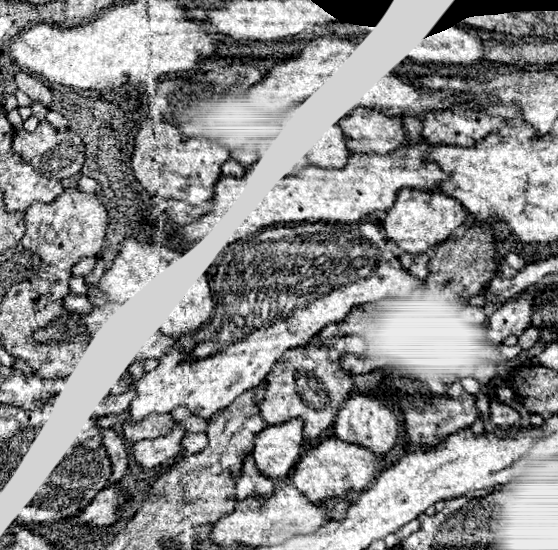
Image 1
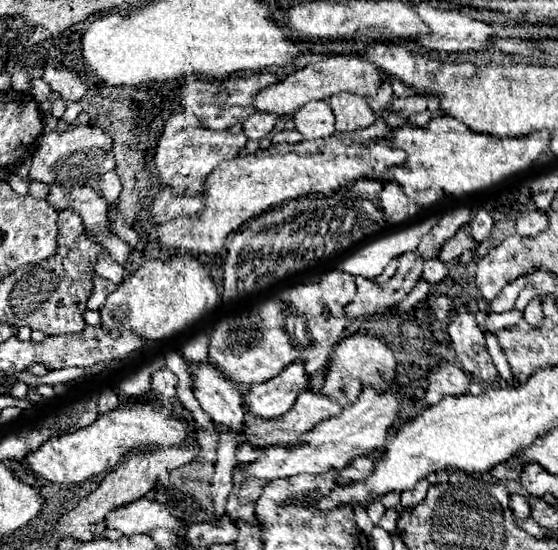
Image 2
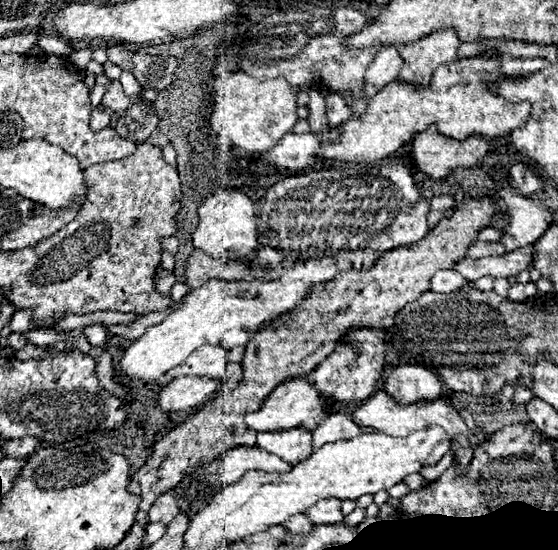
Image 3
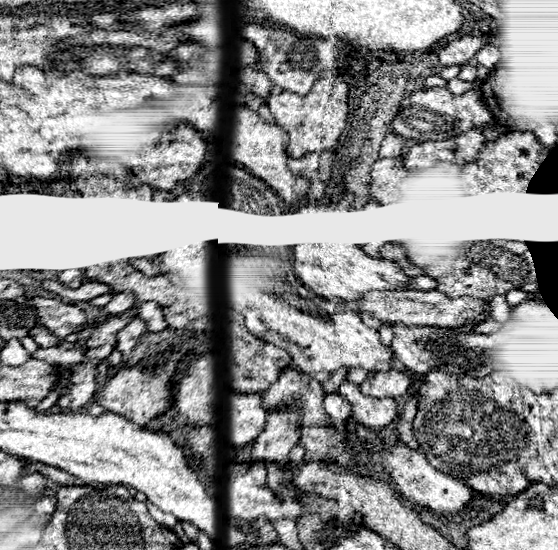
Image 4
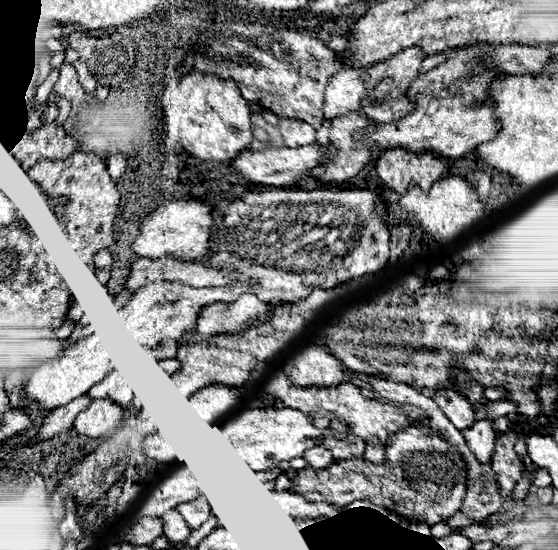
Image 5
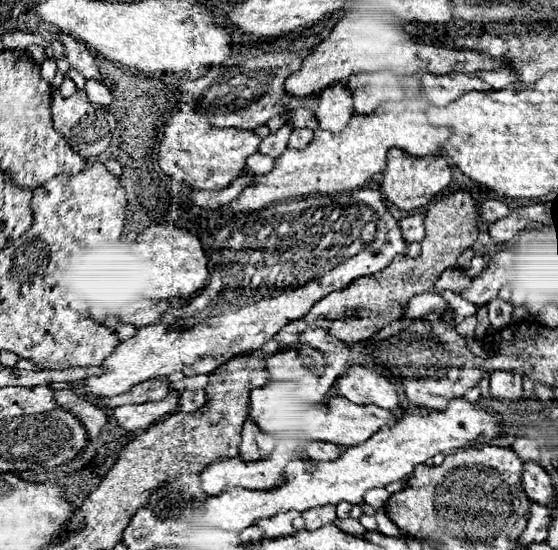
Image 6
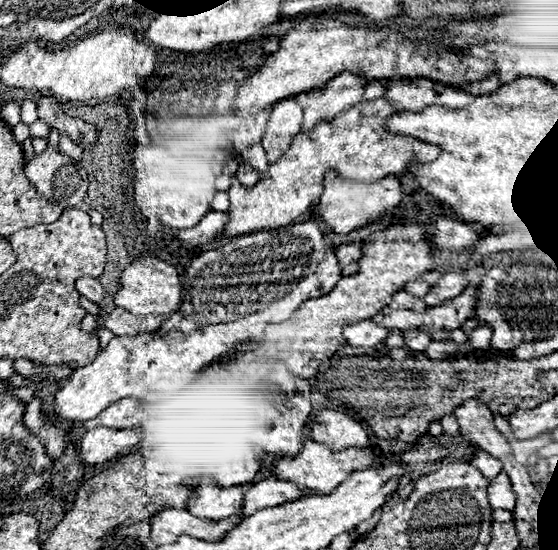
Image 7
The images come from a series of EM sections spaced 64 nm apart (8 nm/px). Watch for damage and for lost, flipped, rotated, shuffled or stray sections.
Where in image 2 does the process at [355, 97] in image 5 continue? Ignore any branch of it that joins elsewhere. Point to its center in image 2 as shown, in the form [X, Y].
[315, 121]

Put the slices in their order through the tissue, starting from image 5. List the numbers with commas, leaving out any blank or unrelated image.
5, 3, 7, 6, 1, 4, 2

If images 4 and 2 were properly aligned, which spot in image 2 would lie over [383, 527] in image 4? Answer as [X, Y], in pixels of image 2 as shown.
[130, 492]

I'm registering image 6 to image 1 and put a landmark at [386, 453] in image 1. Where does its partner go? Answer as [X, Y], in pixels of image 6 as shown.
[386, 409]

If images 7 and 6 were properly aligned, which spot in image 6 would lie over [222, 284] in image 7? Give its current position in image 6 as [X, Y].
[258, 253]

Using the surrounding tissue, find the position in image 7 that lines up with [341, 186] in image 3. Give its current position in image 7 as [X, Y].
[257, 253]

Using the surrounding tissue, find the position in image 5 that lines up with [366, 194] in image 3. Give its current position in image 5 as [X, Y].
[337, 215]

